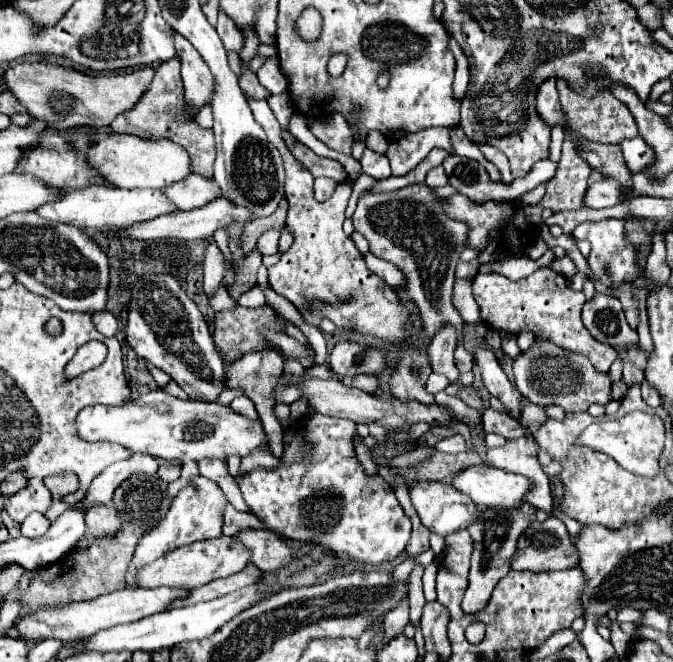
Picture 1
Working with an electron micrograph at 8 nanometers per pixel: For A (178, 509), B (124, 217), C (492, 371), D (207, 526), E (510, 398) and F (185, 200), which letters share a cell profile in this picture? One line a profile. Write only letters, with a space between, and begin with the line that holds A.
A D
B
C E
F

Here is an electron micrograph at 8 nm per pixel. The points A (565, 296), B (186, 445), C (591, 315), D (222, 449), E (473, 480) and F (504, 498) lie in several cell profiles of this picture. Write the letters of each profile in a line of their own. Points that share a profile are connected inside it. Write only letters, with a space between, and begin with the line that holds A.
A
B D
C
E F

